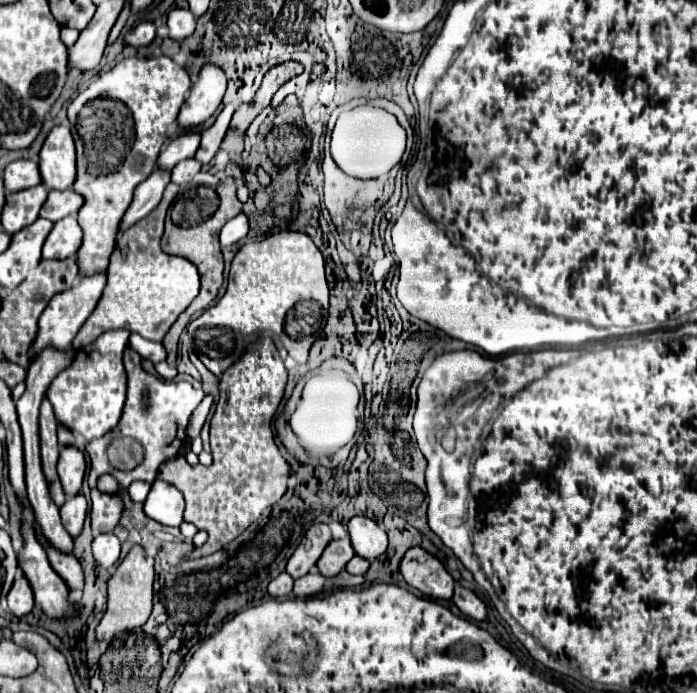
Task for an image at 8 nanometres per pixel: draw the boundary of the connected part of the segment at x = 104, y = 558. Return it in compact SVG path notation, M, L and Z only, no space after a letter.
M102 533L94 537L92 551L94 551L96 563L102 565L104 569L110 569L120 557L120 541L114 533Z

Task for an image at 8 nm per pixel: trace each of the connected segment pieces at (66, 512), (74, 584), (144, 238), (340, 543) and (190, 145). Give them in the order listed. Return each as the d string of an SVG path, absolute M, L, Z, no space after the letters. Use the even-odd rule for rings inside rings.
M76 495L76 497L68 497L66 503L60 507L60 517L62 517L62 525L66 527L66 531L72 535L72 539L76 539L82 533L84 527L84 519L86 519L86 499L84 495Z
M38 533L38 539L42 541L44 549L48 551L48 559L50 559L50 565L54 567L54 571L66 581L68 589L70 591L80 591L84 587L84 571L80 567L80 561L74 557L74 555L64 555L56 549L52 549L46 539L42 537L42 533Z
M170 183L164 191L160 205L150 215L134 223L134 227L128 227L128 231L124 231L122 237L118 239L116 251L110 259L110 267L106 273L106 287L102 299L98 301L98 307L92 311L90 319L82 325L82 329L74 337L72 343L74 349L94 343L104 331L110 329L126 329L132 333L140 333L146 339L162 341L166 331L178 319L178 315L198 295L200 277L196 265L184 257L166 255L160 249L160 239L164 233L164 217L176 193L178 187Z
M334 539L330 541L330 545L324 549L322 557L318 559L318 571L324 575L324 577L334 577L338 575L346 563L354 557L354 549L352 549L352 543L350 539Z
M186 131L178 137L174 137L168 147L160 153L158 159L158 167L162 169L172 169L176 163L180 163L182 159L194 157L196 149L200 145L200 133L198 131Z

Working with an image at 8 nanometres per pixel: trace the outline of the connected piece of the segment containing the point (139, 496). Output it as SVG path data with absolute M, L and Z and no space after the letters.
M134 481L130 487L128 487L128 493L134 501L144 501L146 495L150 491L150 483L142 483L142 481Z

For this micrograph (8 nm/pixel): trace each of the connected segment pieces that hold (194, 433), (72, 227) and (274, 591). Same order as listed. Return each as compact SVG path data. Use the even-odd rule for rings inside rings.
M207 395L204 397L198 407L193 411L186 430L186 434L189 440L192 440L200 435L200 431L206 421L211 405L212 396Z
M64 217L54 223L50 235L44 241L44 259L66 259L74 255L82 245L82 229L74 217Z
M280 573L276 579L270 581L268 593L276 599L290 599L292 597L292 583L294 583L294 579L288 573Z

